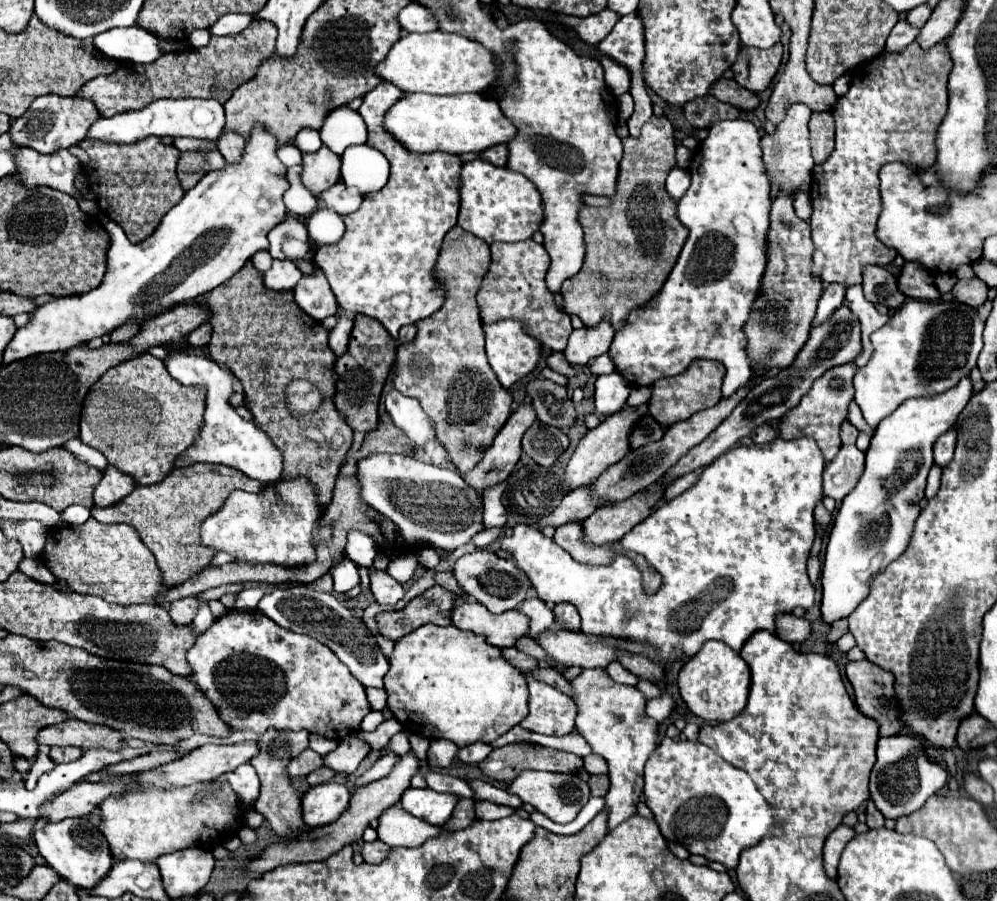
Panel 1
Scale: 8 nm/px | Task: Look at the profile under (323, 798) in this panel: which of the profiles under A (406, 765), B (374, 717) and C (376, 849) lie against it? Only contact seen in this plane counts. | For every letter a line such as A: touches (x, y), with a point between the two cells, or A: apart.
A: touches (338, 816)
B: apart
C: apart

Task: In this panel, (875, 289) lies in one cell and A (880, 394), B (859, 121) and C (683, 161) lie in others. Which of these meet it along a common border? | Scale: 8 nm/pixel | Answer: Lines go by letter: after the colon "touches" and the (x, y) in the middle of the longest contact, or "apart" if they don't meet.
A: touches (899, 307)
B: touches (867, 265)
C: apart

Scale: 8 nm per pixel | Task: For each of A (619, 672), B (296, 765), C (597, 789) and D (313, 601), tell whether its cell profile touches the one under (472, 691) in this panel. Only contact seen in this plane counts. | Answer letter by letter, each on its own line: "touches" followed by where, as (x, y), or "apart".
A: apart
B: apart
C: apart
D: touches (386, 672)

